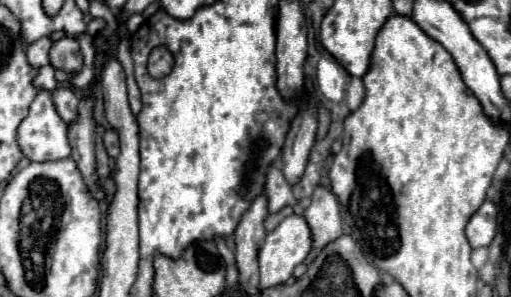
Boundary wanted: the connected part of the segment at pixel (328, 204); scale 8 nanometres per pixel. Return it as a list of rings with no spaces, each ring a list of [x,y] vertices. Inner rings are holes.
[[[321,185],[313,191],[311,205],[305,209],[303,215],[307,217],[307,223],[311,225],[315,241],[313,241],[313,251],[309,253],[309,259],[305,263],[301,263],[299,267],[295,267],[295,271],[293,271],[293,277],[297,277],[297,279],[307,271],[307,263],[311,261],[311,257],[315,257],[315,253],[319,253],[319,249],[323,245],[327,245],[327,241],[333,241],[335,237],[339,237],[343,233],[339,201],[329,189],[325,189]]]

